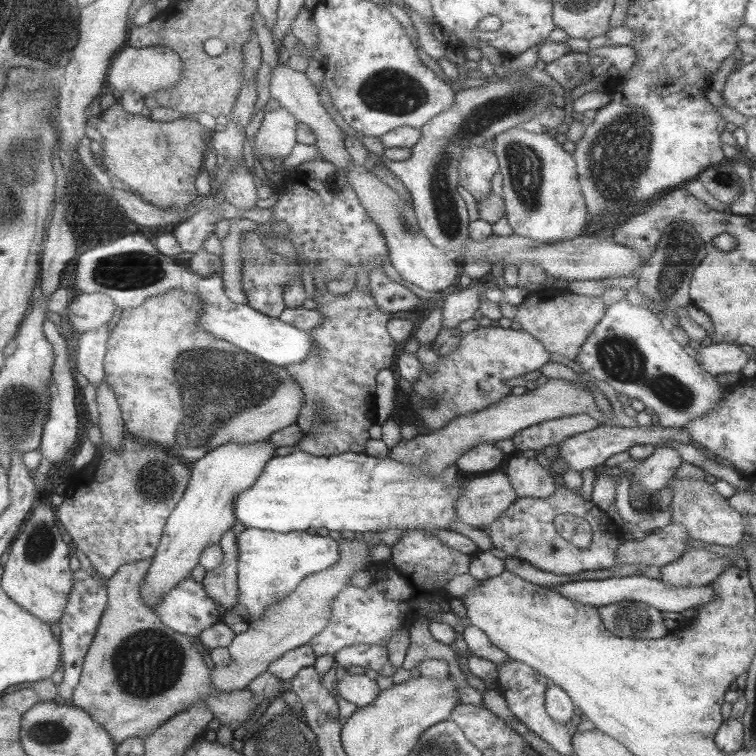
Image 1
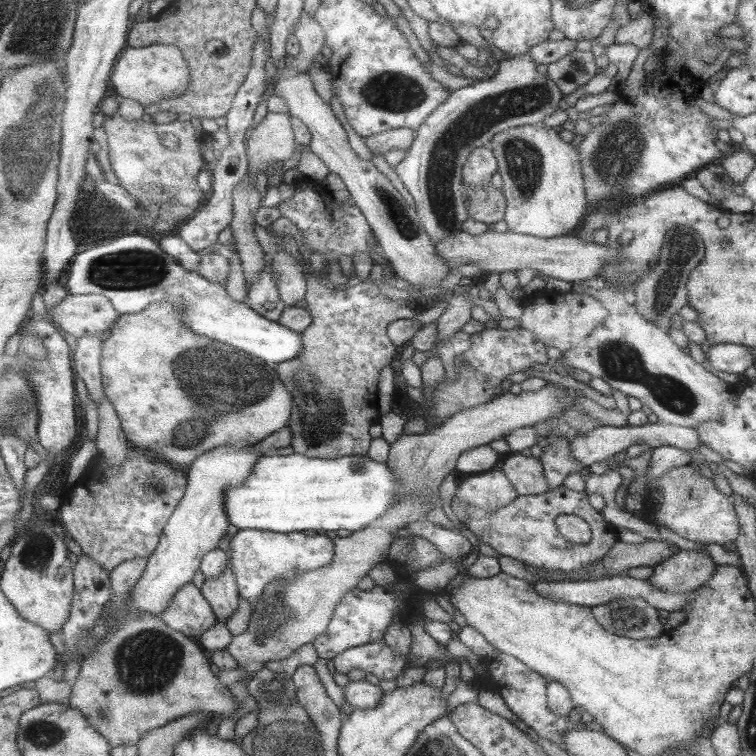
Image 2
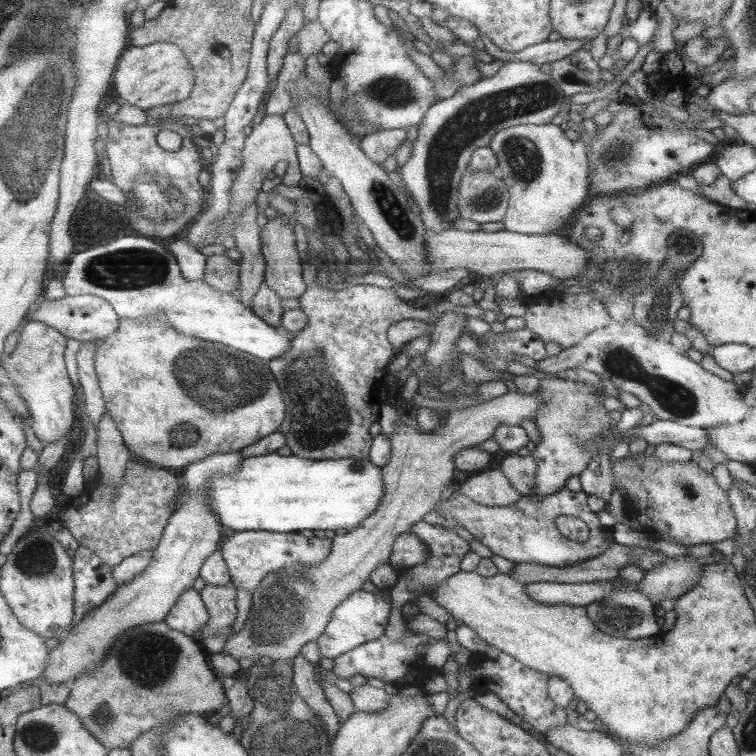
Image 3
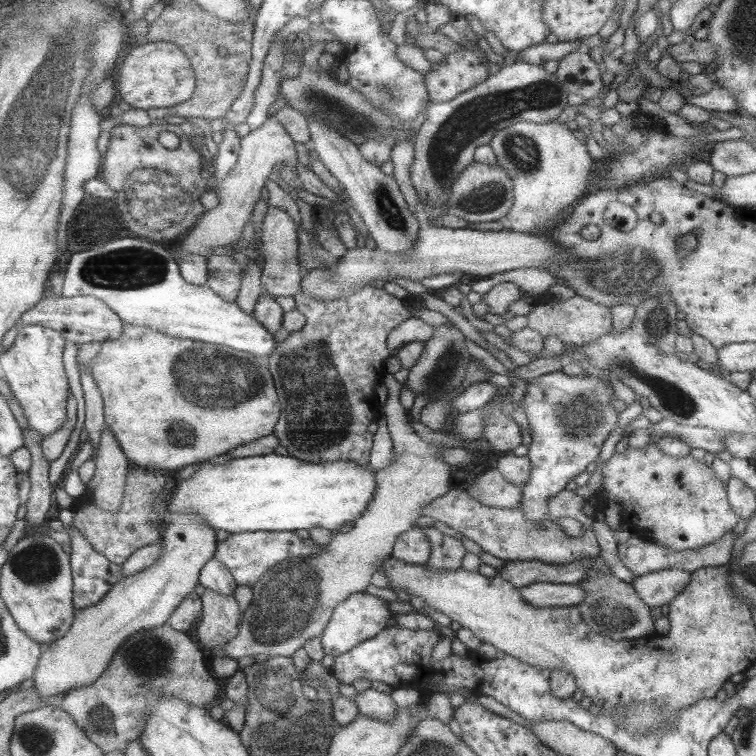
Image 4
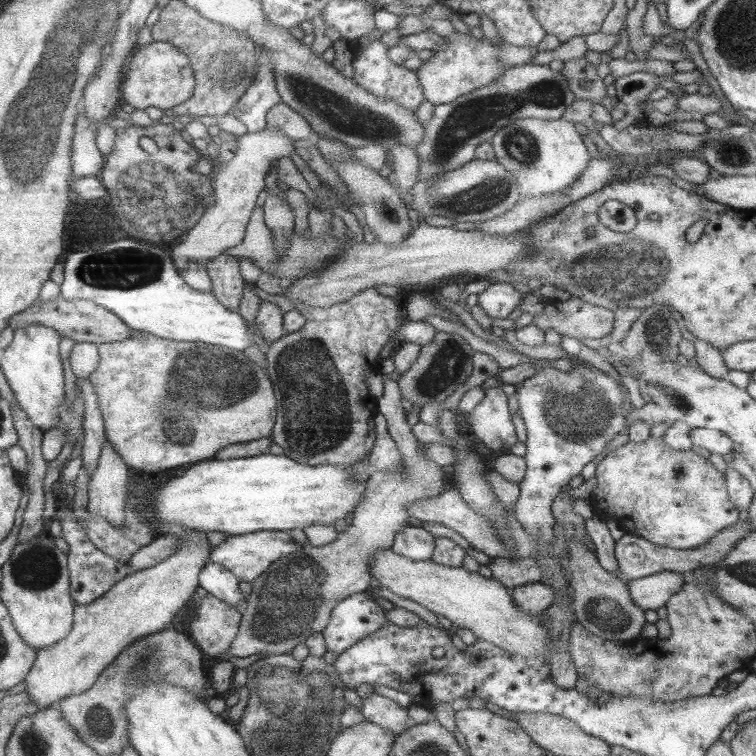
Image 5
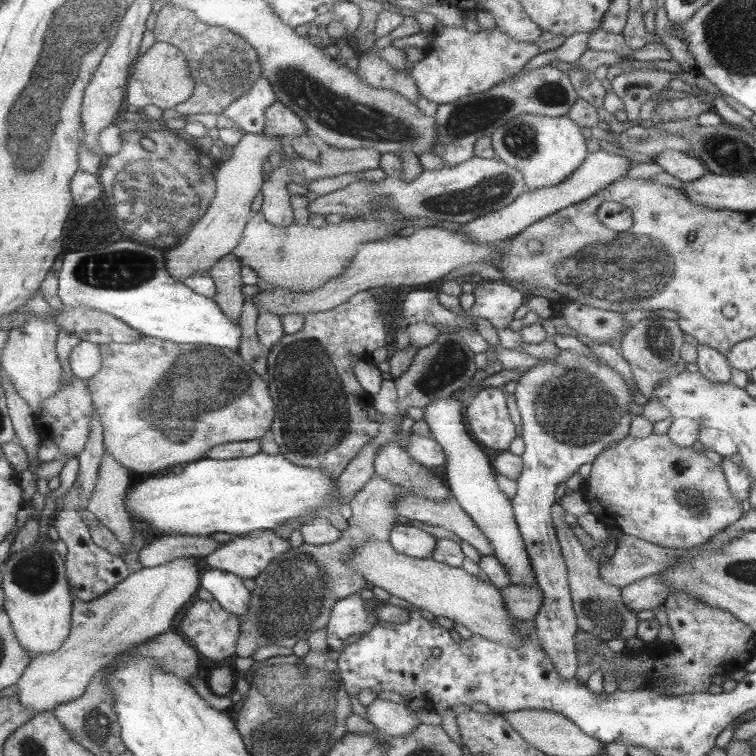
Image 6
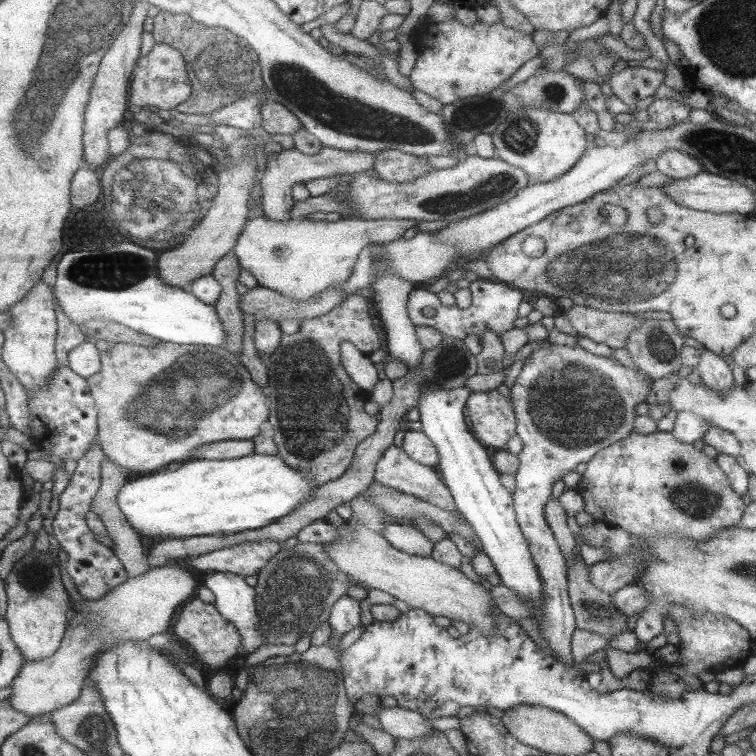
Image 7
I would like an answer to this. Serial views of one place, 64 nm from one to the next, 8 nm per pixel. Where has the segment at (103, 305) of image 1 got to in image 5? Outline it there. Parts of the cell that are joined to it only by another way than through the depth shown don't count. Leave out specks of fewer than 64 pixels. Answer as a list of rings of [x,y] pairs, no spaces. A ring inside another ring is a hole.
[[[60,298],[57,301],[39,302],[26,311],[19,312],[19,315],[10,321],[9,327],[17,330],[35,324],[55,328],[62,337],[71,338],[75,343],[89,342],[99,346],[104,343],[124,343],[124,340],[130,339],[132,332],[135,332],[117,314],[89,299]]]

